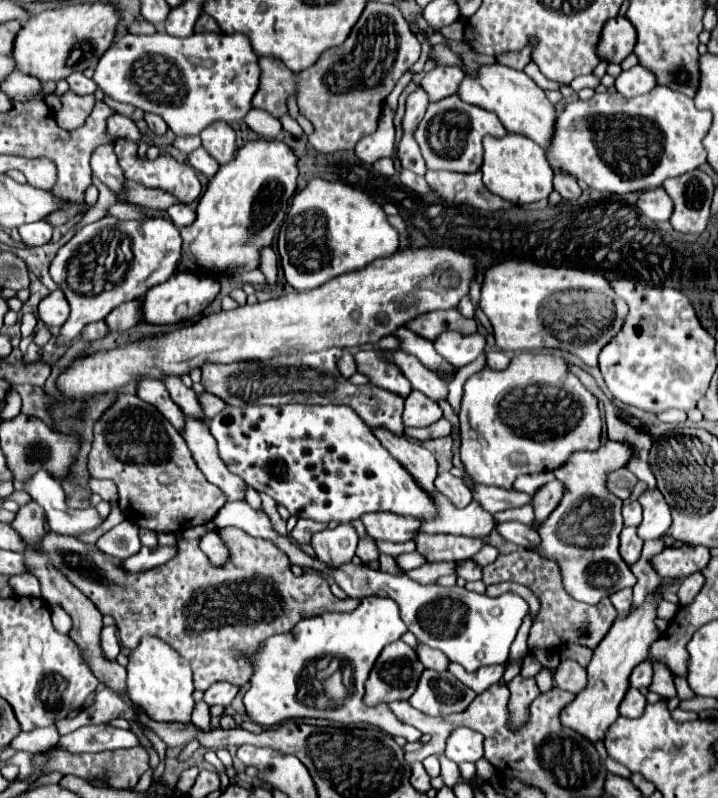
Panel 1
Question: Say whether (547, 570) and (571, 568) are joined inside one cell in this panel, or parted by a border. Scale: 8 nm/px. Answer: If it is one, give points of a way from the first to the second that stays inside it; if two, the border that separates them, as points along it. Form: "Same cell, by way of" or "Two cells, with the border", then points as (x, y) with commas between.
Two cells, with the border (538, 552), (540, 556), (556, 561), (559, 564), (563, 583), (568, 594), (571, 594), (571, 597), (574, 597), (577, 601), (589, 604)

